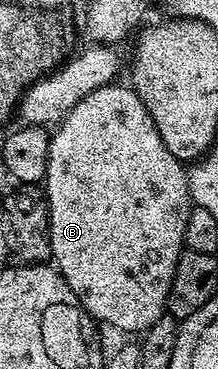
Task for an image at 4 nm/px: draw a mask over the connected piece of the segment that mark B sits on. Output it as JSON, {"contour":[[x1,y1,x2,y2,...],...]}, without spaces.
{"contour":[[109,85,94,89,78,105,71,107,64,118,55,124,50,135,50,153,46,161,46,173,42,184,42,192,47,200,48,227,49,227,49,249,51,251,51,262,66,285,74,289,81,307,93,320,101,319,120,331,136,331,143,333,158,317,165,314,168,306,168,294,174,277,174,269,178,265,180,252,185,250,184,234,186,233,186,221,190,210,190,196,188,193,188,171,185,164,170,149,166,149,166,141,158,133,158,125,154,125,154,117,146,113,146,105,142,105,140,98,136,96,131,86,116,87]]}

